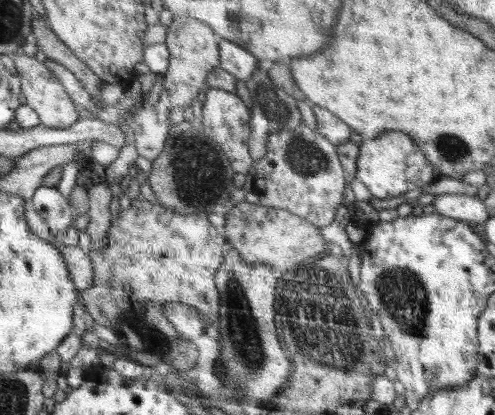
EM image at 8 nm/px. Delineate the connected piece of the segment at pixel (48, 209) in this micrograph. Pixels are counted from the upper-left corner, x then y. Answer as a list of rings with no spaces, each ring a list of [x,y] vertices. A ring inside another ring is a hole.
[[[57,186],[40,187],[33,202],[56,235],[62,235],[71,229],[76,220],[75,207],[69,204],[69,198]]]

